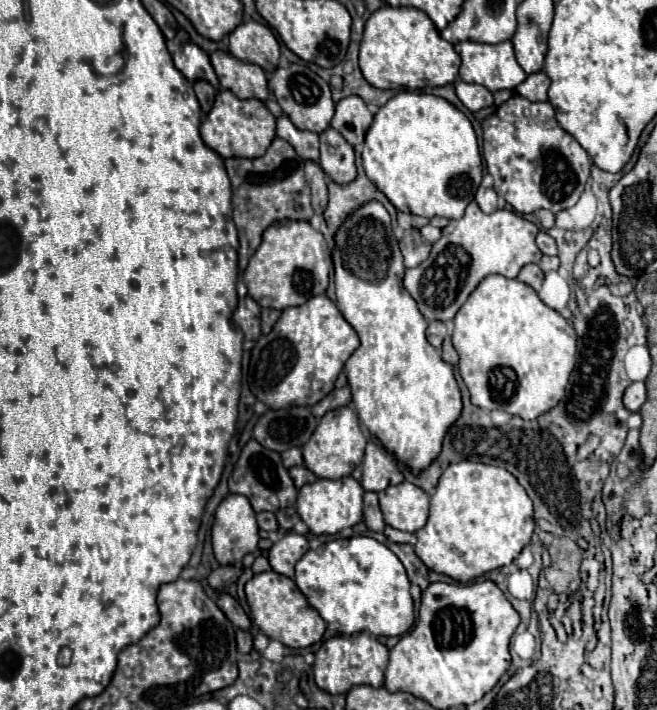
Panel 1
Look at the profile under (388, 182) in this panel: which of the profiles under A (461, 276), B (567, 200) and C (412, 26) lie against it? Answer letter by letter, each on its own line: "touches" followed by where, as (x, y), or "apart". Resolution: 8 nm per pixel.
A: touches (463, 213)
B: touches (482, 159)
C: touches (411, 90)

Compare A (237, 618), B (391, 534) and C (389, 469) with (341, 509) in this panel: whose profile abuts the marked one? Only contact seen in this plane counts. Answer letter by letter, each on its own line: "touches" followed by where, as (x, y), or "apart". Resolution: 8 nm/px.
A: apart
B: apart
C: touches (361, 486)

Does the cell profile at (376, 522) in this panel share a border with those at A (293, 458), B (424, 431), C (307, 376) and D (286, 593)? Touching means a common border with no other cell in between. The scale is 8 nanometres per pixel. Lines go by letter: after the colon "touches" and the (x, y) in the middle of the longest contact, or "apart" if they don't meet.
A: apart
B: apart
C: apart
D: apart

